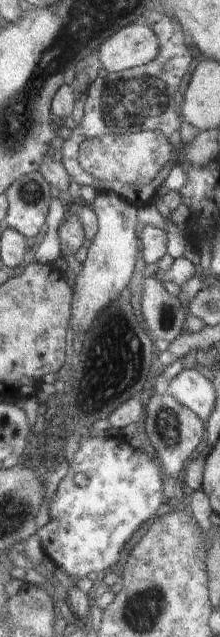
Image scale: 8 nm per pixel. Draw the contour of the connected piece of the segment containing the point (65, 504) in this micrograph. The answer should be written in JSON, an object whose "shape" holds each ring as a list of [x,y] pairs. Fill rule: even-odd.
{"shape":[[[90,431],[86,435],[83,435],[79,447],[79,450],[69,464],[67,475],[63,477],[56,489],[56,493],[51,497],[49,521],[47,521],[46,525],[39,527],[37,530],[37,539],[39,539],[39,543],[41,543],[42,550],[44,551],[44,555],[49,565],[53,569],[61,569],[61,571],[73,576],[75,581],[85,579],[91,572],[98,573],[99,571],[111,571],[109,569],[114,570],[115,565],[119,562],[120,553],[123,551],[125,544],[131,539],[133,534],[139,530],[139,527],[141,527],[143,523],[146,523],[151,519],[155,513],[157,514],[157,510],[161,503],[163,503],[164,485],[162,477],[165,476],[153,456],[151,457],[145,452],[137,453],[136,447],[131,448],[129,441],[123,437],[111,437],[105,435],[105,433],[101,434],[99,432]],[[79,472],[85,473],[88,477],[88,482],[84,487],[77,486],[73,481],[75,475]]]}

